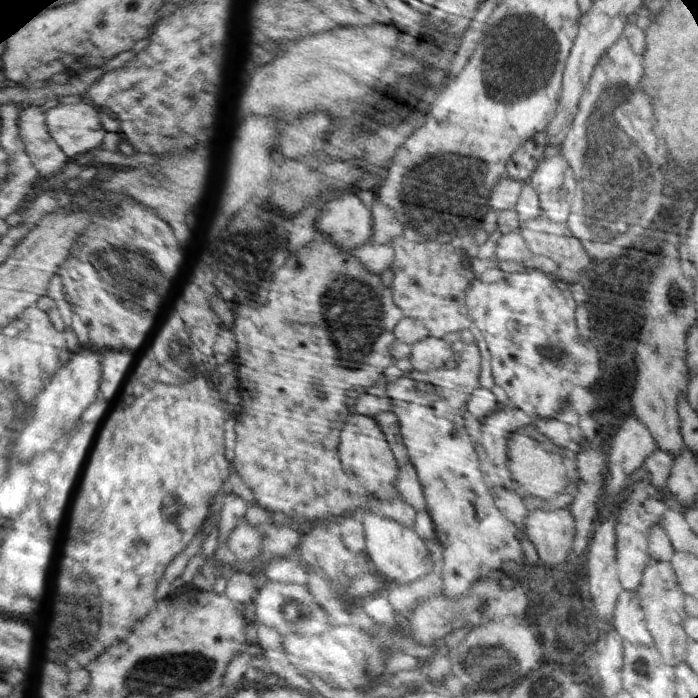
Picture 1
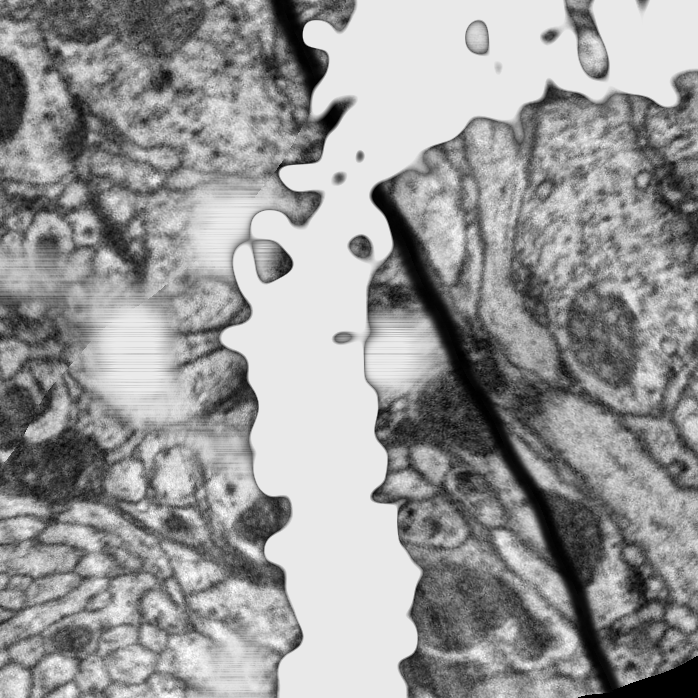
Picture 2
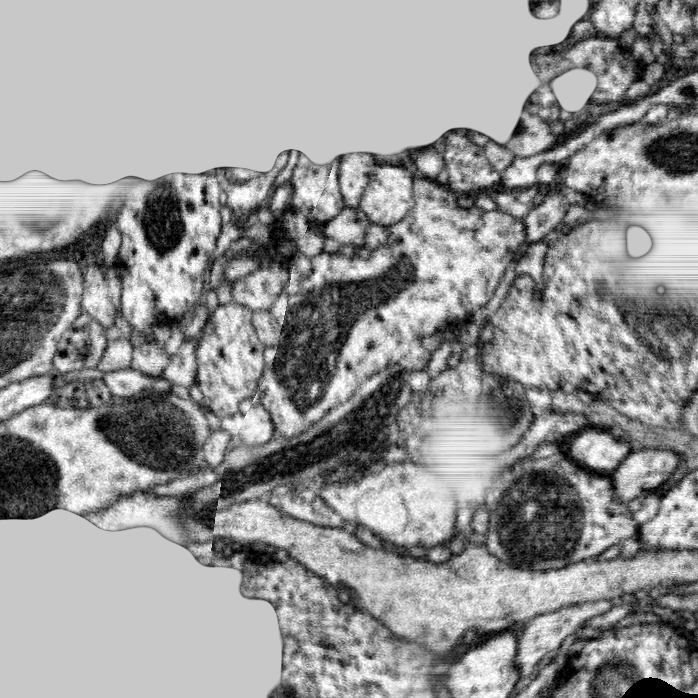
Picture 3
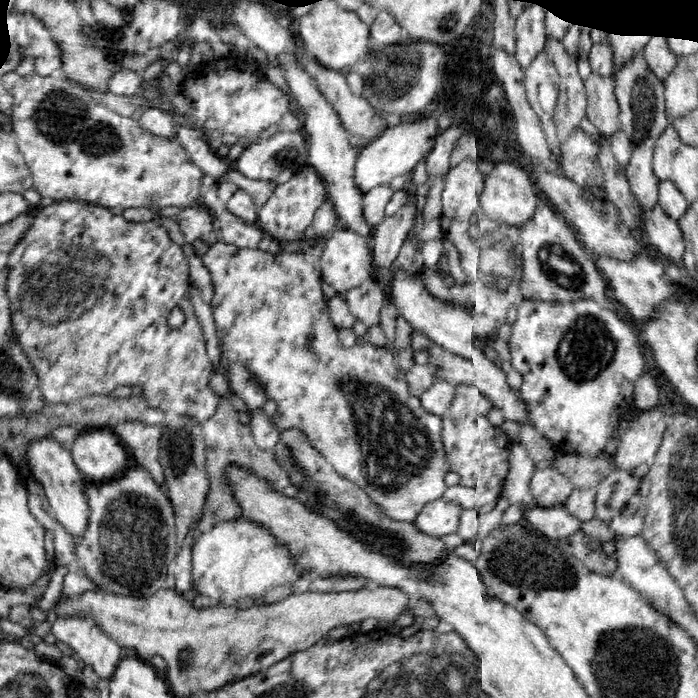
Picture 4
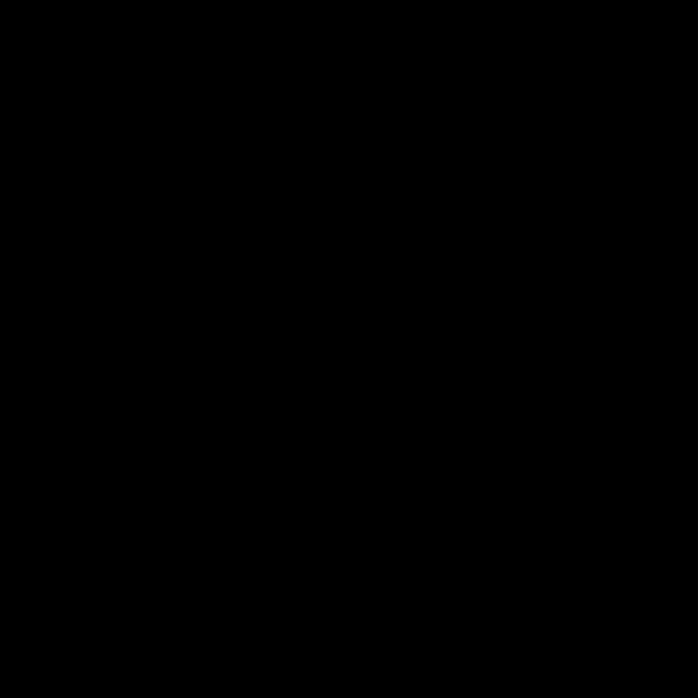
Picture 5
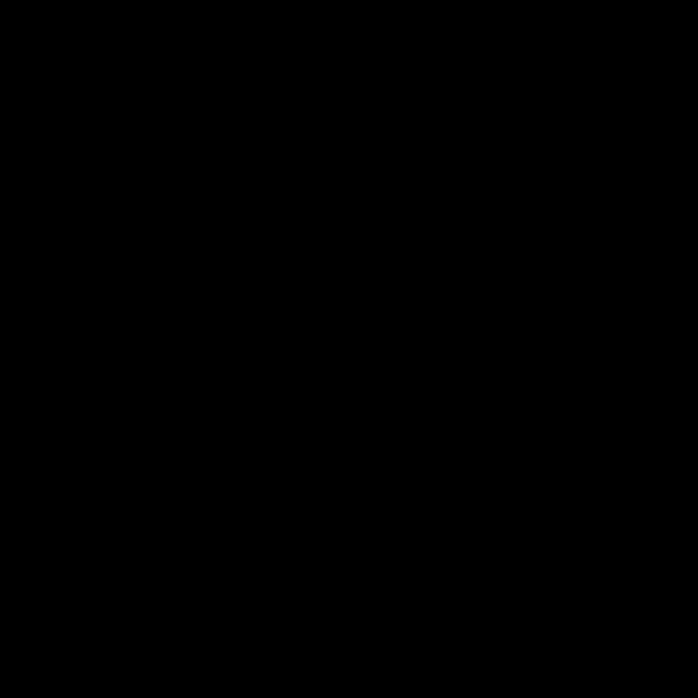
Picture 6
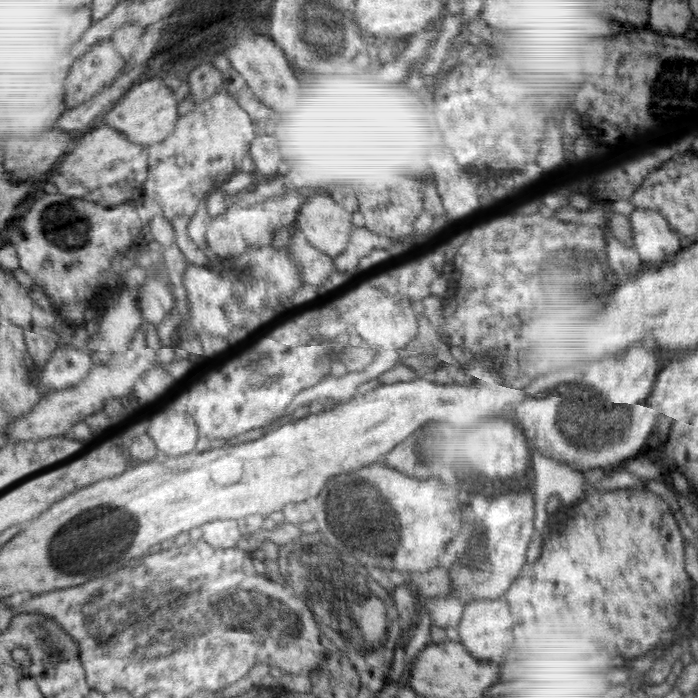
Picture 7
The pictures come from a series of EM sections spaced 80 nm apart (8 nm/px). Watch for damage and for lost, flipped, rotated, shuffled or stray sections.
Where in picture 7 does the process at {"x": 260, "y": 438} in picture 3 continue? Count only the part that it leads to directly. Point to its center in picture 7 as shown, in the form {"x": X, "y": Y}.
{"x": 174, "y": 432}

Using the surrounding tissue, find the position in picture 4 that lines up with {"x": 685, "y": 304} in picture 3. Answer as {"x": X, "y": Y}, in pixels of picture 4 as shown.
{"x": 37, "y": 273}

